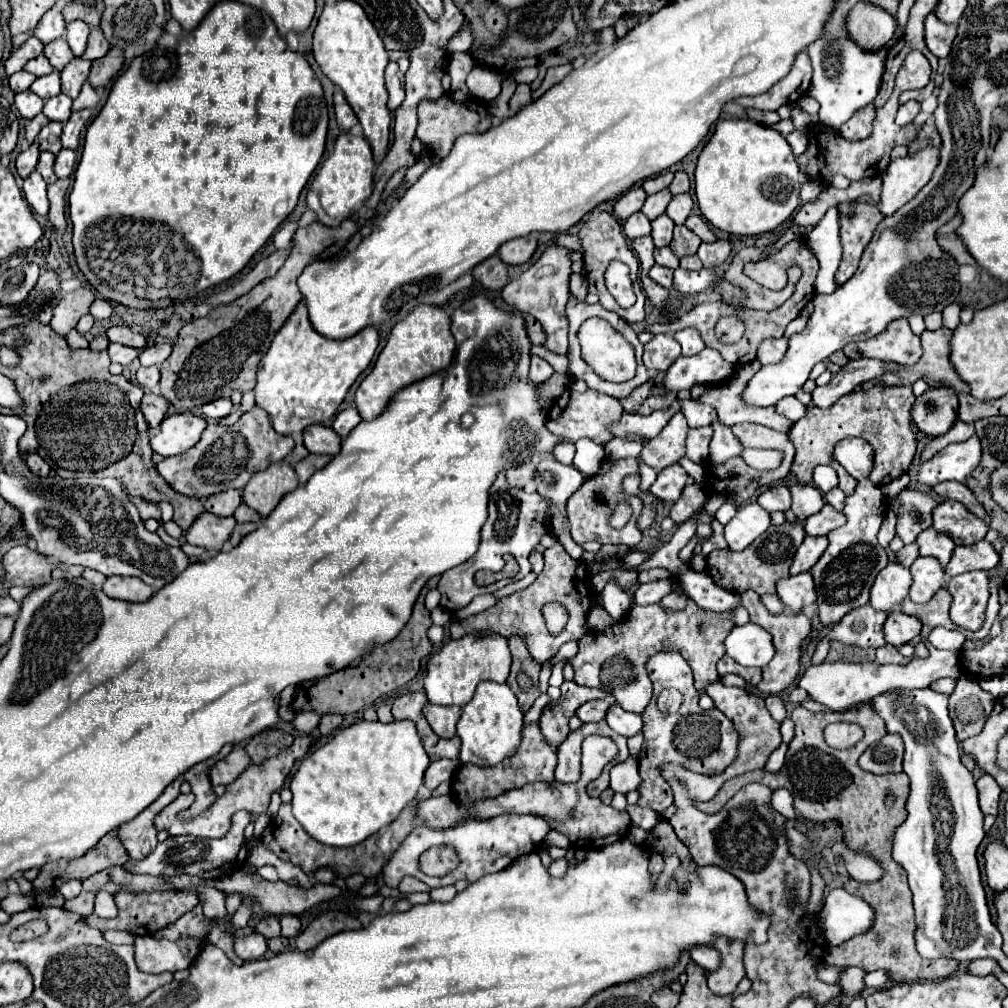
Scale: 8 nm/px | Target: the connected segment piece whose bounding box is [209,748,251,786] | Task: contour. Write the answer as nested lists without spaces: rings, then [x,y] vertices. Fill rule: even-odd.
[[[237,748],[227,758],[223,758],[221,762],[217,762],[211,768],[209,778],[211,778],[213,786],[217,786],[217,784],[231,784],[249,764],[251,764],[249,754],[243,748]]]

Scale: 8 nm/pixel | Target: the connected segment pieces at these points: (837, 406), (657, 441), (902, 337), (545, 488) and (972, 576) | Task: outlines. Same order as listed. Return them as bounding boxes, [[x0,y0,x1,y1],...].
[[789,386,917,496],[639,412,687,470],[849,318,923,366],[535,454,583,514],[949,572,989,630]]

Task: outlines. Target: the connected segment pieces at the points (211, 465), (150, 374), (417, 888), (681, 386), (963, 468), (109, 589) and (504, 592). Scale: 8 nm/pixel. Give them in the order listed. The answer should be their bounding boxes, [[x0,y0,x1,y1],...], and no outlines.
[[155,406,293,500],[137,366,159,388],[399,876,429,892],[663,348,735,392],[915,438,981,486],[103,576,153,602],[493,574,535,599]]

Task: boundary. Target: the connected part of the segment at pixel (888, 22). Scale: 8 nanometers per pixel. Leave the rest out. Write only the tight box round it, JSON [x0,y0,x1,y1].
[845,2,895,52]

